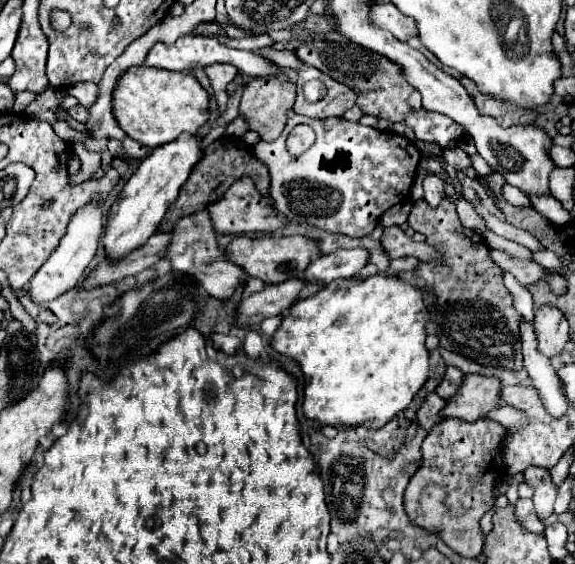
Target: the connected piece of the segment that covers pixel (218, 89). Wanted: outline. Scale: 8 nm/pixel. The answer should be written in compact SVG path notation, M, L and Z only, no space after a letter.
M209 65L205 67L205 73L211 81L211 87L215 91L215 99L219 103L219 109L225 111L225 103L227 103L227 85L235 79L237 75L237 69L233 65Z

